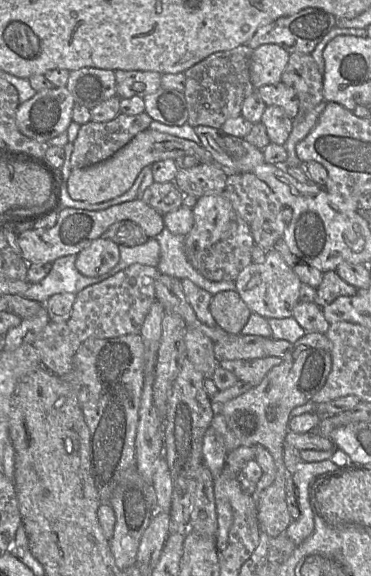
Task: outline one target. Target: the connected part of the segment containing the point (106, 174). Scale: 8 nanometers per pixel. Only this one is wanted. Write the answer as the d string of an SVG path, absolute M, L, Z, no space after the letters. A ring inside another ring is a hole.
M147 129L138 133L127 145L113 156L95 165L72 170L67 180L71 199L98 204L116 198L131 188L140 171L148 165L165 159L194 156L199 163L214 163L211 154L201 144L166 133Z

